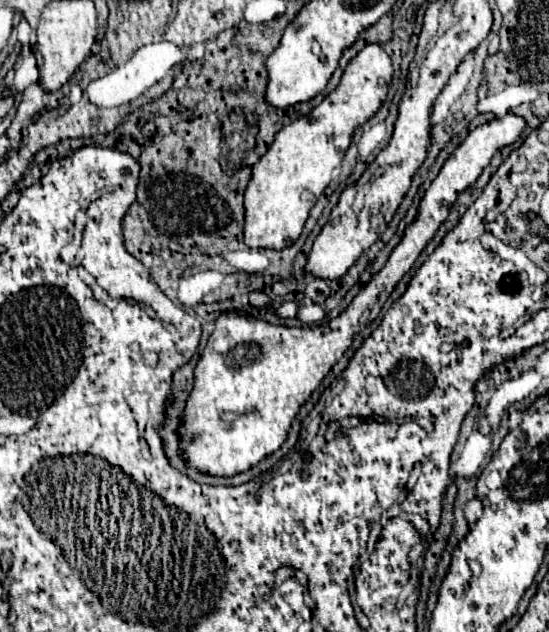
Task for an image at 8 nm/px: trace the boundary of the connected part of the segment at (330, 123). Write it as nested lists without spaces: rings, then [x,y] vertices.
[[[378,44],[364,46],[346,66],[340,86],[308,116],[276,134],[270,150],[254,164],[252,180],[244,192],[244,244],[248,248],[284,250],[300,238],[312,208],[332,180],[332,168],[344,160],[354,130],[366,124],[388,98],[392,74],[390,56]]]

